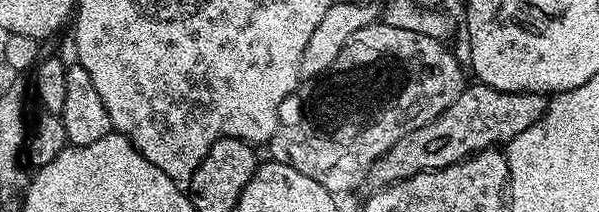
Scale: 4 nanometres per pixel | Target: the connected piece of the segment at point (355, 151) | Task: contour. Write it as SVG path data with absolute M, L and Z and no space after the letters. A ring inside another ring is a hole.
M382 20L371 22L366 28L358 28L358 32L354 32L354 36L350 36L350 40L346 40L336 65L327 74L315 79L314 84L309 85L312 87L309 88L308 95L304 98L304 107L301 108L296 122L285 121L274 132L270 143L271 161L285 162L290 168L298 168L298 172L302 172L302 176L310 176L314 180L318 180L318 184L322 184L322 188L326 188L333 196L341 196L340 194L346 193L347 190L362 185L371 175L372 165L386 152L390 152L390 148L394 148L394 144L398 144L398 140L402 140L402 136L414 132L414 128L422 128L422 124L430 124L430 120L434 120L443 110L450 108L450 104L454 104L454 100L458 100L458 96L464 90L466 85L464 70L460 67L459 60L444 45L445 43L441 39L432 38L429 34L410 32L406 28L390 28L390 24L386 24ZM380 77L384 77L384 94L380 94Z

